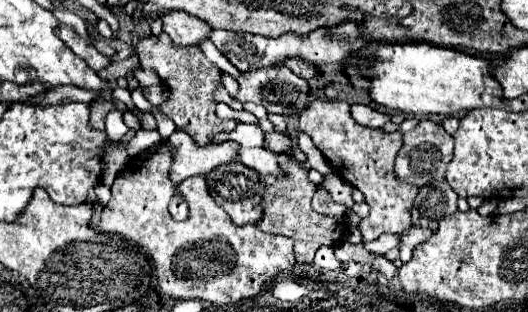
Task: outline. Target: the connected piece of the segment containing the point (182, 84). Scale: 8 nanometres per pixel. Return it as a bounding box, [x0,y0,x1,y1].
[137,34,239,145]

